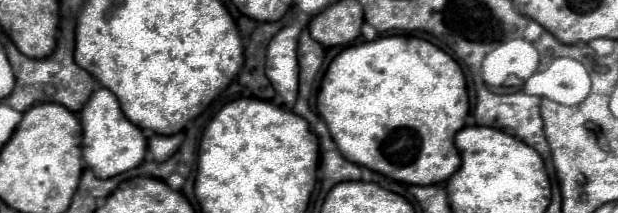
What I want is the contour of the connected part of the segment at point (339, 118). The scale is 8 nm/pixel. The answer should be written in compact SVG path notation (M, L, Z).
M384 35L346 47L332 59L316 107L348 161L394 181L434 185L460 167L454 135L468 115L466 79L448 53L424 39Z

